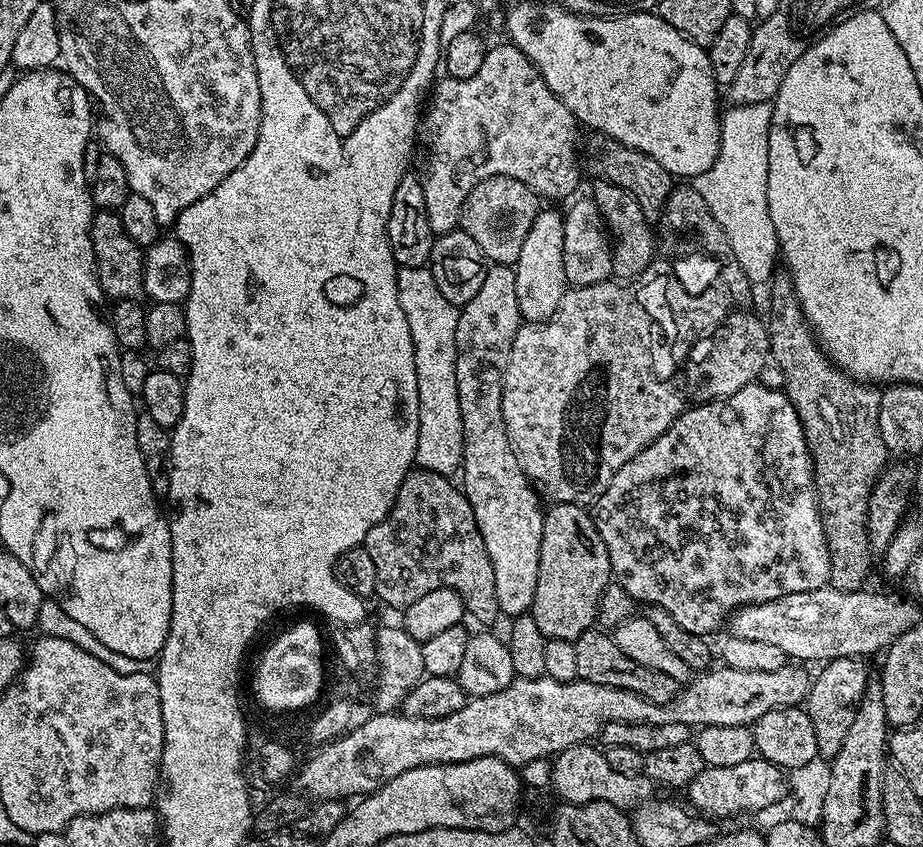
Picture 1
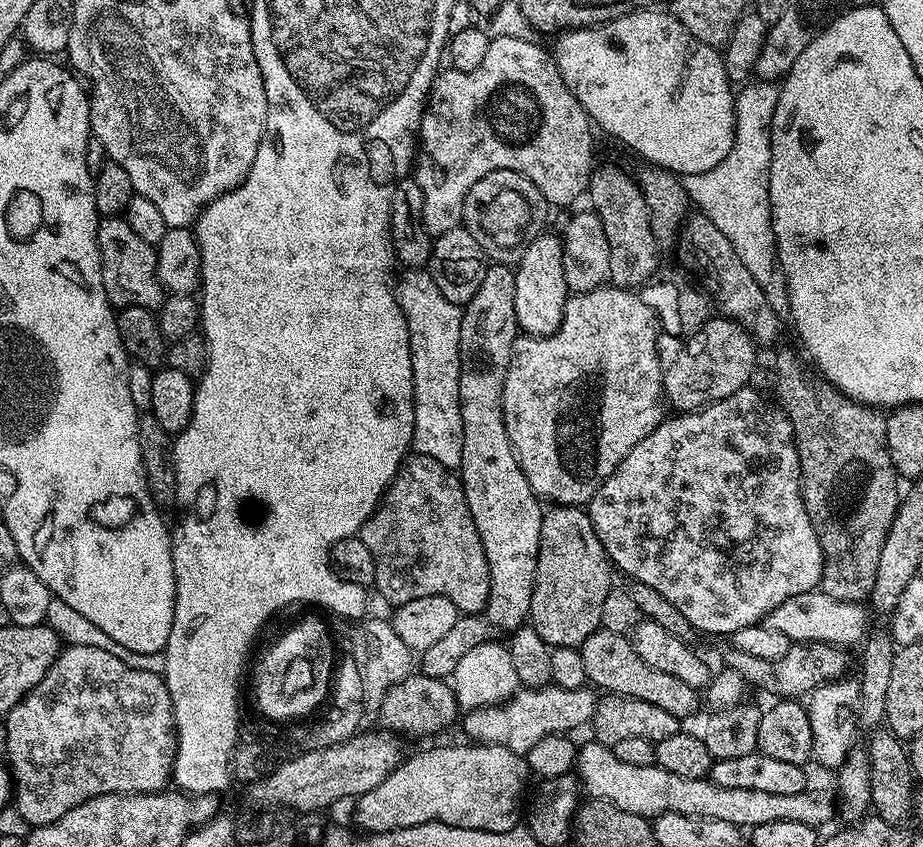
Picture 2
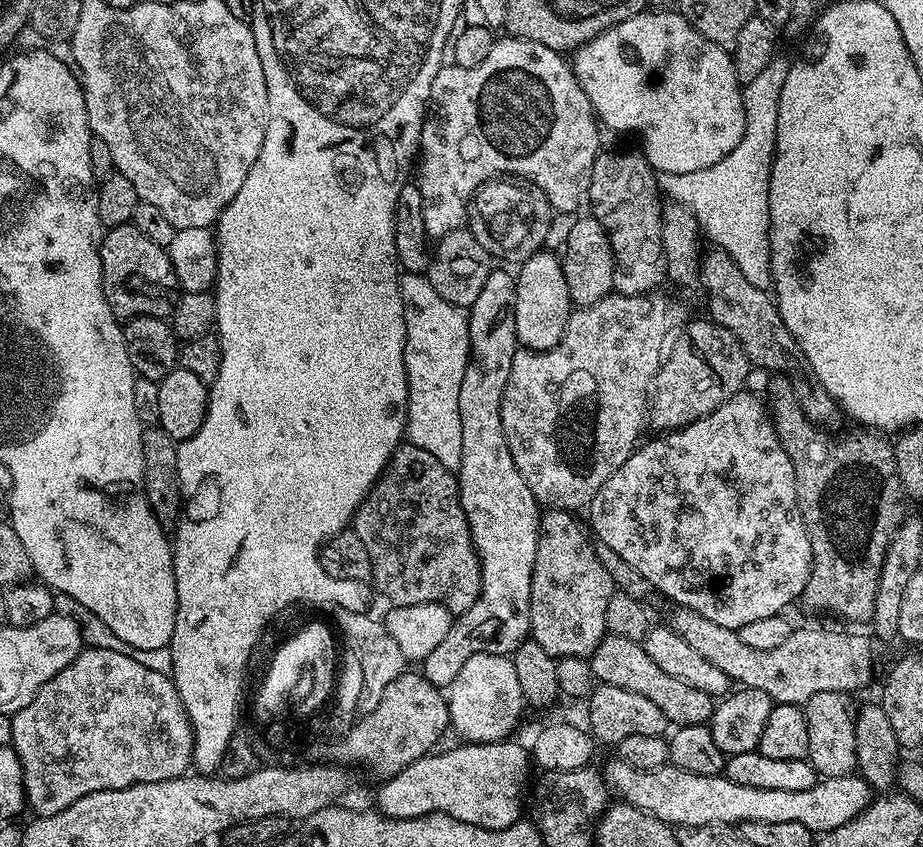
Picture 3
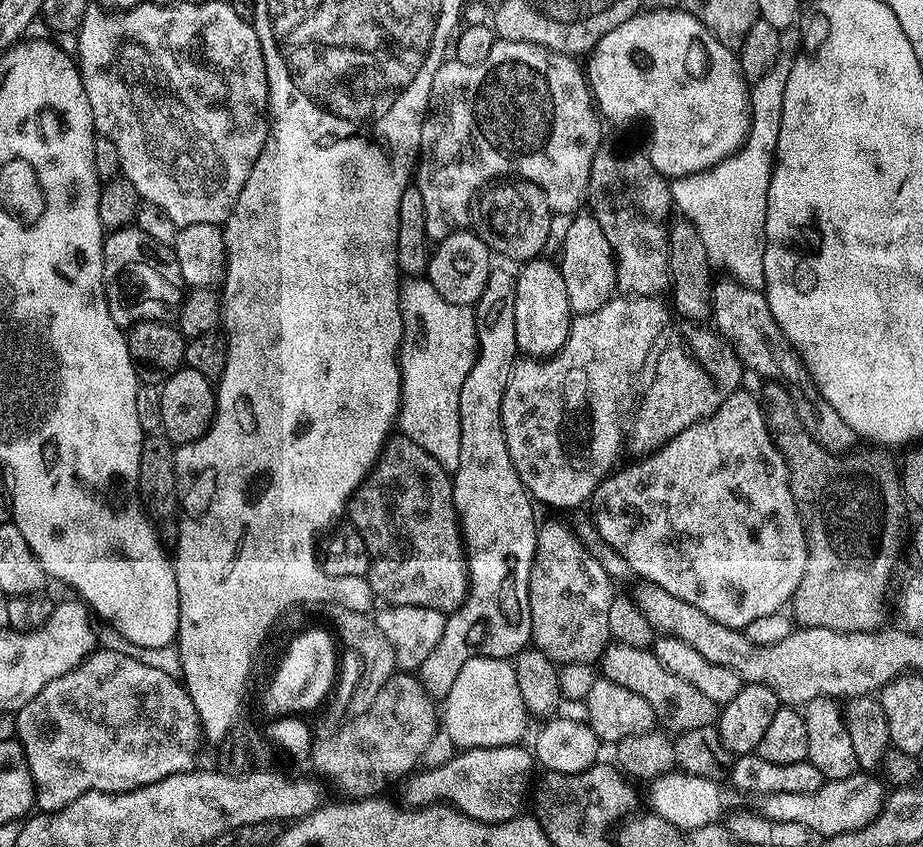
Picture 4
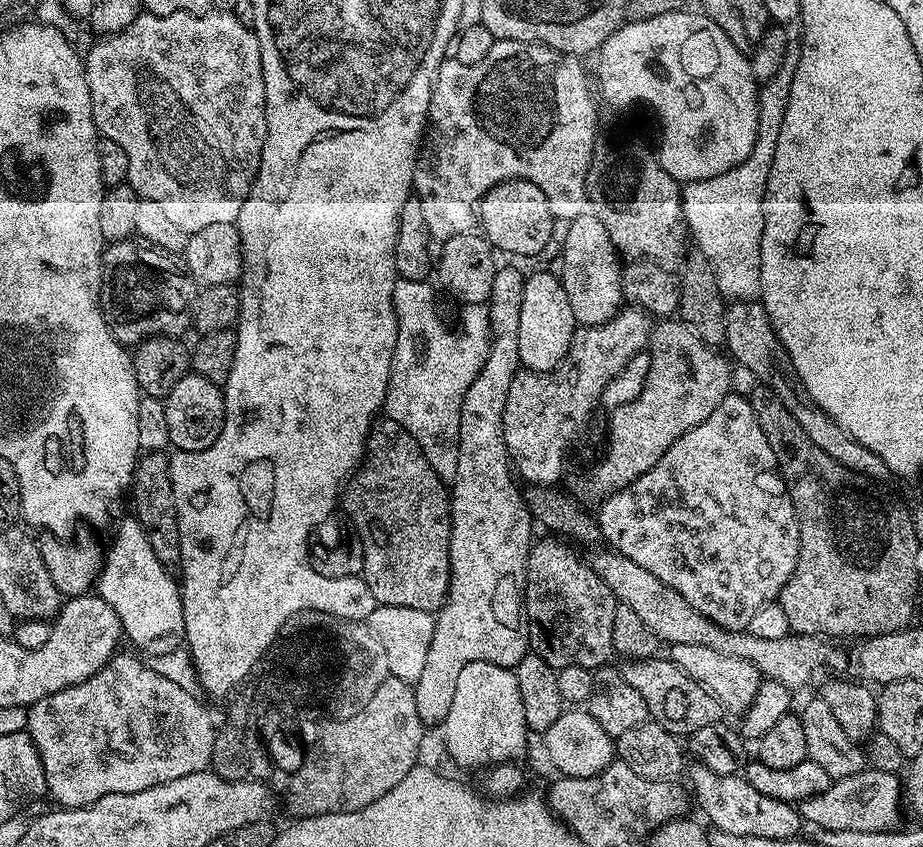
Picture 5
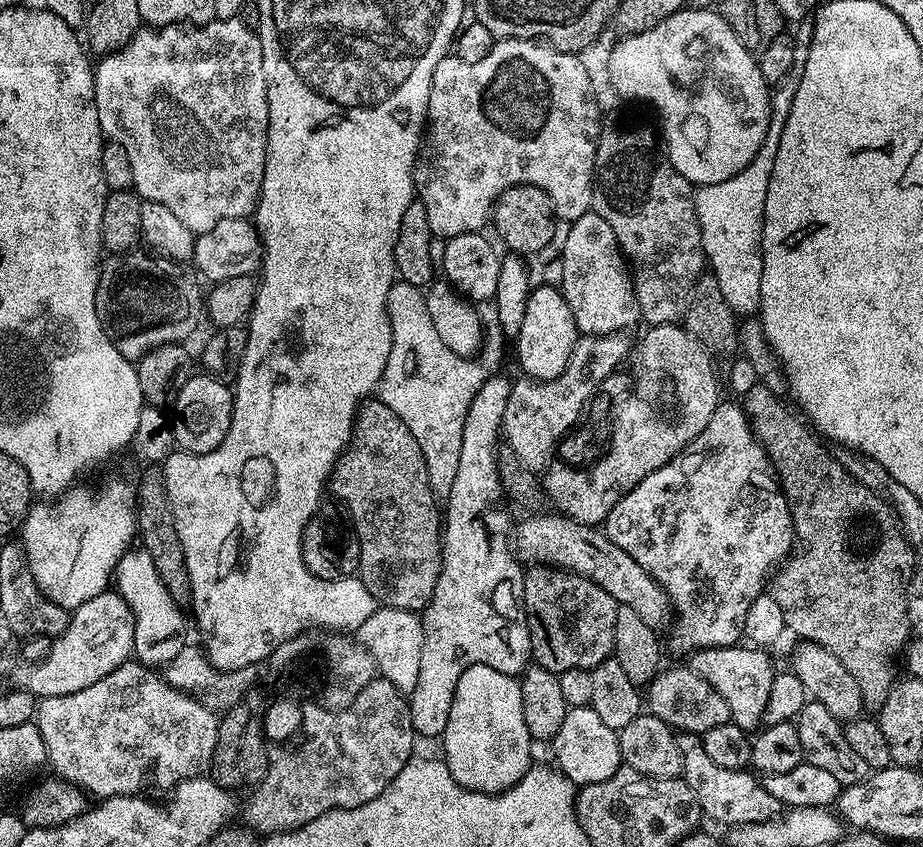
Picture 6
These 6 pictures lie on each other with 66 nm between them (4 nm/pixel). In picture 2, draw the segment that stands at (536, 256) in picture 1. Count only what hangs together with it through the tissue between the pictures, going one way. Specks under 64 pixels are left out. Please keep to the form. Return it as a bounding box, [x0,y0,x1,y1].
[514,234,569,336]

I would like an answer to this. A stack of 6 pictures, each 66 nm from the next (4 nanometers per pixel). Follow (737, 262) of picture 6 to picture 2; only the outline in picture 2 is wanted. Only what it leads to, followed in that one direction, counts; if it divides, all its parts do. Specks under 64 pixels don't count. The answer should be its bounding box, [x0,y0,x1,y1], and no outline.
[683,79,780,286]

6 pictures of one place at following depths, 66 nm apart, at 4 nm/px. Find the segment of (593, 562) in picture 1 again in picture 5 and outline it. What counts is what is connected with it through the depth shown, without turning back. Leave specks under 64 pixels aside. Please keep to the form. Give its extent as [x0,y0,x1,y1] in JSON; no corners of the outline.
[524,534,618,670]

